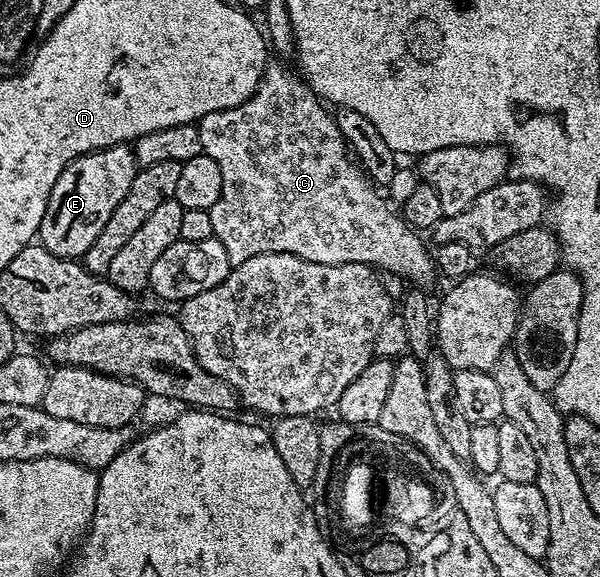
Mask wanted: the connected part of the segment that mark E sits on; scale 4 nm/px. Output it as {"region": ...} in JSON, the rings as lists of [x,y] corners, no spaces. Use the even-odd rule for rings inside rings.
{"region":[[[124,143],[80,155],[68,163],[49,194],[39,232],[41,246],[60,259],[80,260],[91,249],[95,237],[99,237],[103,225],[107,225],[111,213],[115,213],[119,201],[127,197],[127,189],[131,189],[138,170],[132,146]]]}

